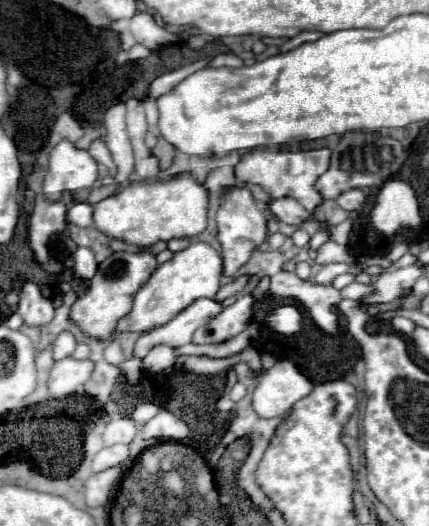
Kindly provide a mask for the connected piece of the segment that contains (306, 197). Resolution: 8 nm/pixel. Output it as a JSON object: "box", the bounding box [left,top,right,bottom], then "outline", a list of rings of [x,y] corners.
{"box":[235,148,331,212],"outline":[[[259,148],[243,156],[243,160],[235,166],[235,174],[241,182],[259,184],[273,198],[291,196],[297,202],[301,202],[303,208],[313,212],[315,206],[323,202],[321,194],[315,190],[315,182],[327,170],[329,158],[331,158],[331,150],[327,148],[307,150],[307,152],[273,152],[267,148]]]}

